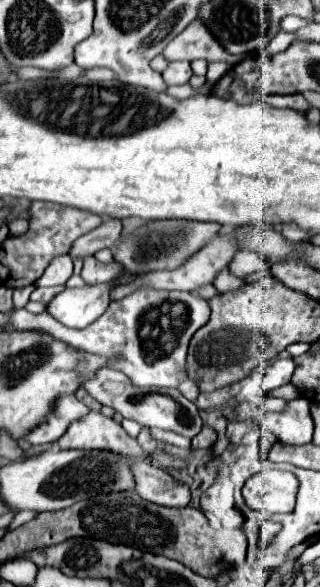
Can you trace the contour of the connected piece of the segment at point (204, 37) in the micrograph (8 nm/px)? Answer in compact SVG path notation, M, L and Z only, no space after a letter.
M192 21L178 37L174 37L162 51L162 57L166 61L194 61L194 59L206 59L210 61L228 61L238 63L242 57L228 55L220 45L214 41L210 31L204 27L202 21Z

